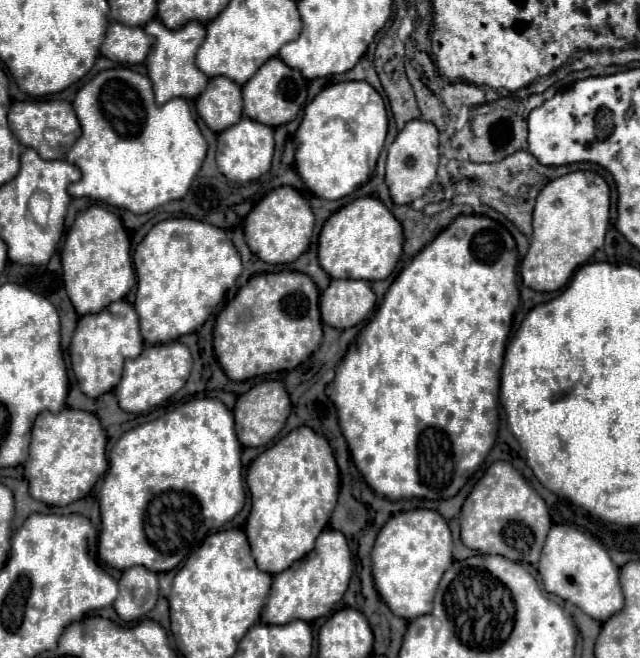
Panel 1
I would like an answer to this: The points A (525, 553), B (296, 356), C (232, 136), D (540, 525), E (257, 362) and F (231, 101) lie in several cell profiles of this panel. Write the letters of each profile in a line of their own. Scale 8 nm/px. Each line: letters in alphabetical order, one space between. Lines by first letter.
A D
B E
C
F

